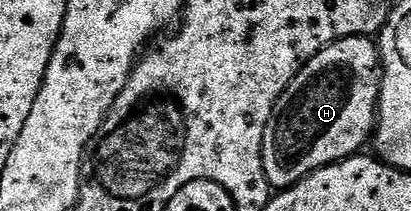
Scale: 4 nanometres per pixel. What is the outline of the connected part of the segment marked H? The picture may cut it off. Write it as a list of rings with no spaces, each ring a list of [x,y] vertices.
[[[366,36],[334,42],[324,47],[307,66],[303,66],[286,91],[278,97],[268,120],[268,128],[264,128],[262,163],[264,176],[270,181],[271,187],[281,192],[333,162],[355,157],[361,151],[358,149],[371,141],[376,125],[379,85],[380,55],[377,45]]]

